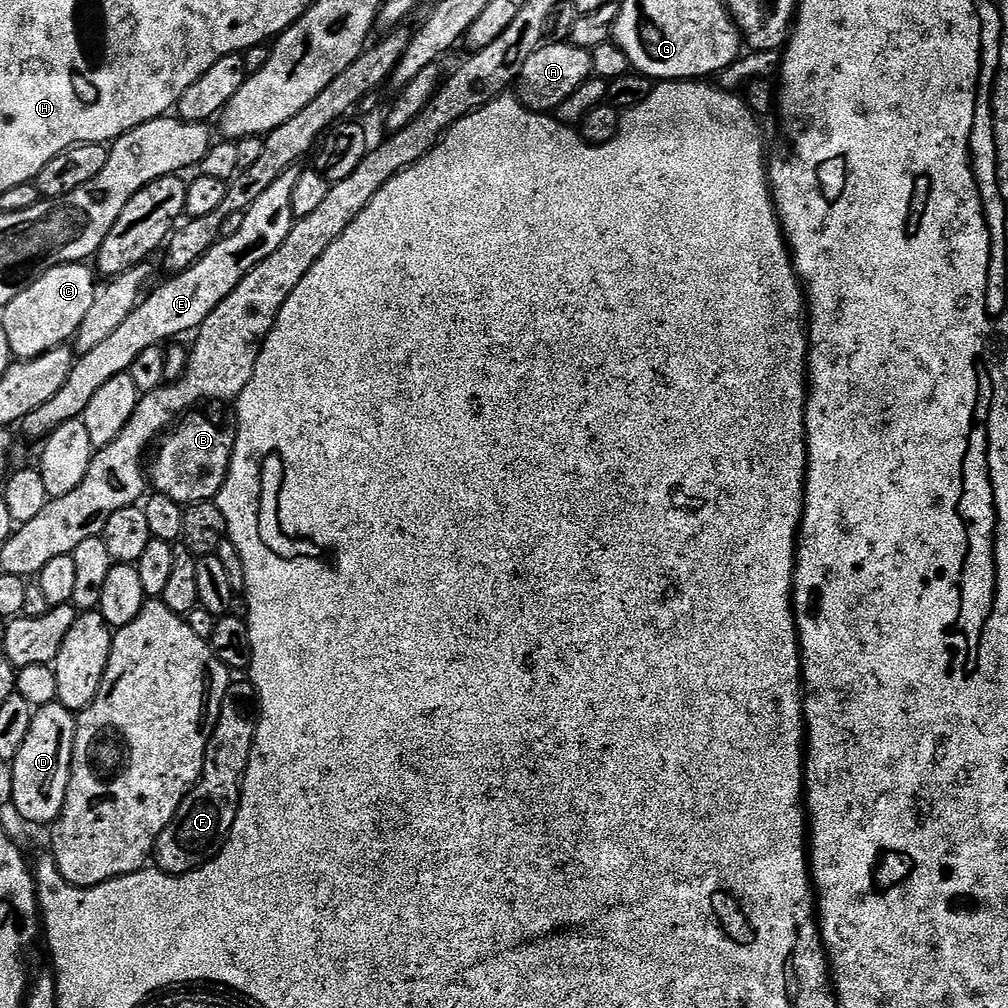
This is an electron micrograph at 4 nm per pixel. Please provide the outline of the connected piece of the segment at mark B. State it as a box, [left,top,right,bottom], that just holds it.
[150,410,236,506]

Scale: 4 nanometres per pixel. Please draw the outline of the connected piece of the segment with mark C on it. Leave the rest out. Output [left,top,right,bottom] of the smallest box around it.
[2,263,98,361]

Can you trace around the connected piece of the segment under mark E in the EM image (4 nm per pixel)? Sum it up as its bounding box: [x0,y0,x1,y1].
[22,167,300,442]

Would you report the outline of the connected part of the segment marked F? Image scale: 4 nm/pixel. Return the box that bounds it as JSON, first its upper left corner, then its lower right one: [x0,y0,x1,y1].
[154,682,257,876]

